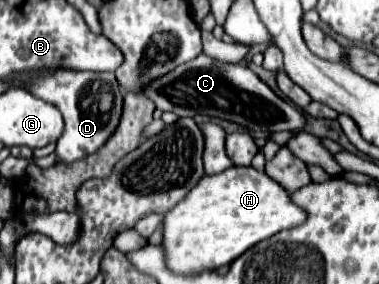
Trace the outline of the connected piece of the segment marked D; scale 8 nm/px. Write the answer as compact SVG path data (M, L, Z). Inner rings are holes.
M57 71L55 75L39 75L29 89L33 95L51 101L65 119L65 131L57 141L57 163L71 165L93 155L117 131L123 113L123 95L113 73L93 71Z

